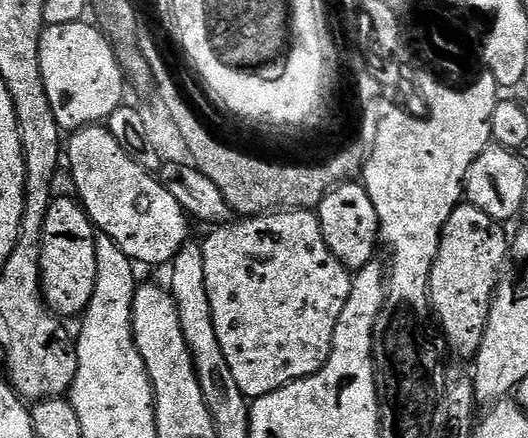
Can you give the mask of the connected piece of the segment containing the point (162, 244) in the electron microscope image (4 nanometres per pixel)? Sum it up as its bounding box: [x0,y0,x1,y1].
[65,125,189,267]

